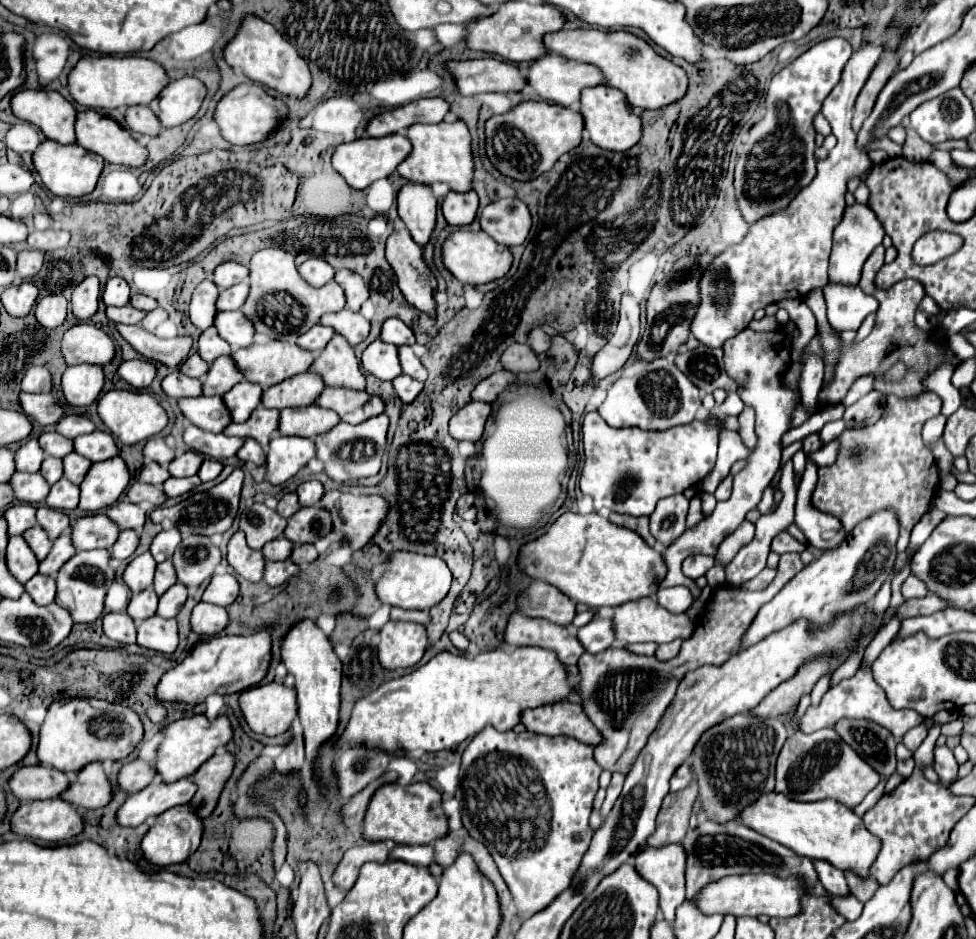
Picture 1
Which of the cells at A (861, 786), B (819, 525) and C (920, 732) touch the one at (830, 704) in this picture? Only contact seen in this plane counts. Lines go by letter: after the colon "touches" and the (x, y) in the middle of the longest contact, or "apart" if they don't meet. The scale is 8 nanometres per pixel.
A: touches (815, 731)
B: apart
C: touches (911, 728)

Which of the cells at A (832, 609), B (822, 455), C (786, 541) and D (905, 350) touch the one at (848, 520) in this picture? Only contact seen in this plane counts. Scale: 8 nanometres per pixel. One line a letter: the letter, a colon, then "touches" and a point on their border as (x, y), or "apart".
A: touches (898, 522)
B: touches (837, 455)
C: apart
D: touches (906, 397)

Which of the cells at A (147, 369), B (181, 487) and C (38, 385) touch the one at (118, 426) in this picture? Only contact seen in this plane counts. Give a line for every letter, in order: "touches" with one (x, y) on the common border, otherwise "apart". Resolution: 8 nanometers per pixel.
A: touches (139, 390)
B: apart
C: apart

